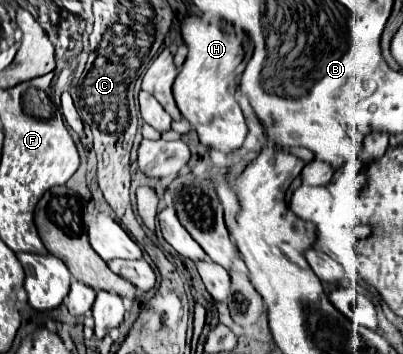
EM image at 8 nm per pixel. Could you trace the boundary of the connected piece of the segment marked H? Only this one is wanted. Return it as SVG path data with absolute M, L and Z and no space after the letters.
M185 18L181 24L183 40L189 48L189 56L175 80L173 96L183 118L195 128L199 142L207 148L231 154L241 148L249 132L245 116L235 100L235 68L243 60L243 34L231 34L227 26L211 22L211 18Z

